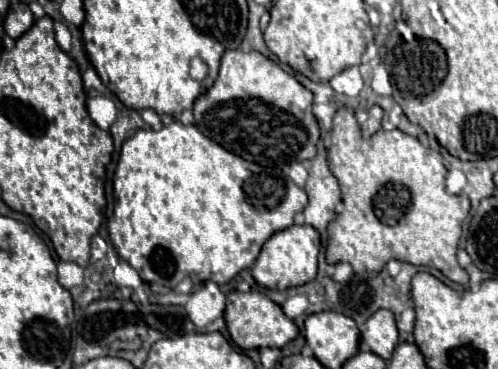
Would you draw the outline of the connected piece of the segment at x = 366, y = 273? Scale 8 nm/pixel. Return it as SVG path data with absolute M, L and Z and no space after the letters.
M339 108L333 118L331 130L331 148L327 150L329 166L335 178L339 180L345 212L341 212L327 228L329 246L327 246L327 262L347 262L353 266L359 278L369 278L371 274L379 274L383 266L395 258L415 266L427 266L441 270L449 280L457 284L467 284L467 272L457 264L457 244L461 238L461 224L469 214L469 198L449 196L445 192L445 176L447 168L443 166L443 158L439 152L425 148L417 138L401 132L401 130L379 130L369 140L361 136L361 128L355 120L353 110Z

